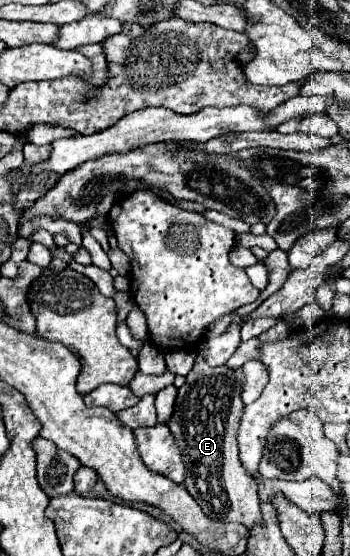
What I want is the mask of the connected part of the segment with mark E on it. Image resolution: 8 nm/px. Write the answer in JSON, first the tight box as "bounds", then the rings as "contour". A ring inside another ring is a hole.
{"bounds":[168,355,262,527],"contour":[[[200,355],[192,371],[186,375],[186,383],[178,389],[174,413],[168,419],[168,427],[176,439],[186,467],[184,487],[202,507],[202,511],[216,521],[238,521],[252,527],[262,519],[260,503],[256,497],[256,481],[250,477],[238,461],[236,427],[242,411],[242,369],[208,367]]]}

